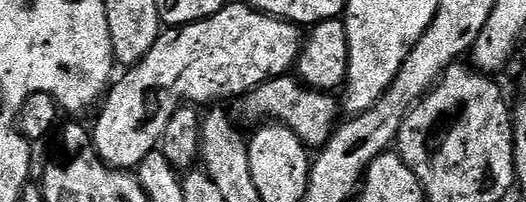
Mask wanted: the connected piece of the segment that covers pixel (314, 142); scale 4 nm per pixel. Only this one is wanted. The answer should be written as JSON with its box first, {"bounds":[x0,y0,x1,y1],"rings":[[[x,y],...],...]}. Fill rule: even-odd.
{"bounds":[242,74,338,149],"rings":[[[287,74],[258,85],[253,91],[243,96],[242,103],[244,103],[246,118],[282,123],[302,140],[305,147],[319,149],[327,143],[338,123],[338,118],[336,119],[338,103],[337,100],[335,103],[332,99],[335,98],[331,94],[314,91],[304,86],[299,78]]]}

